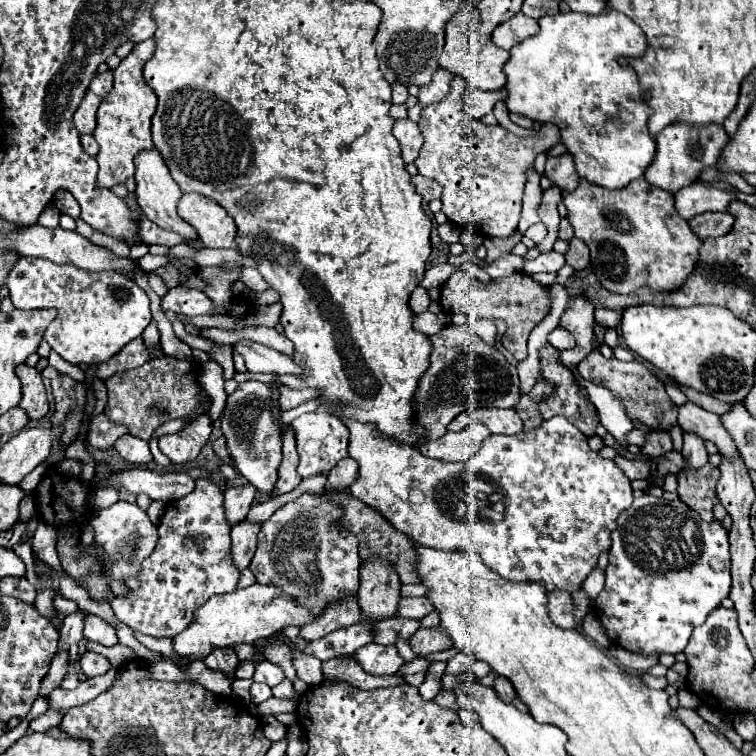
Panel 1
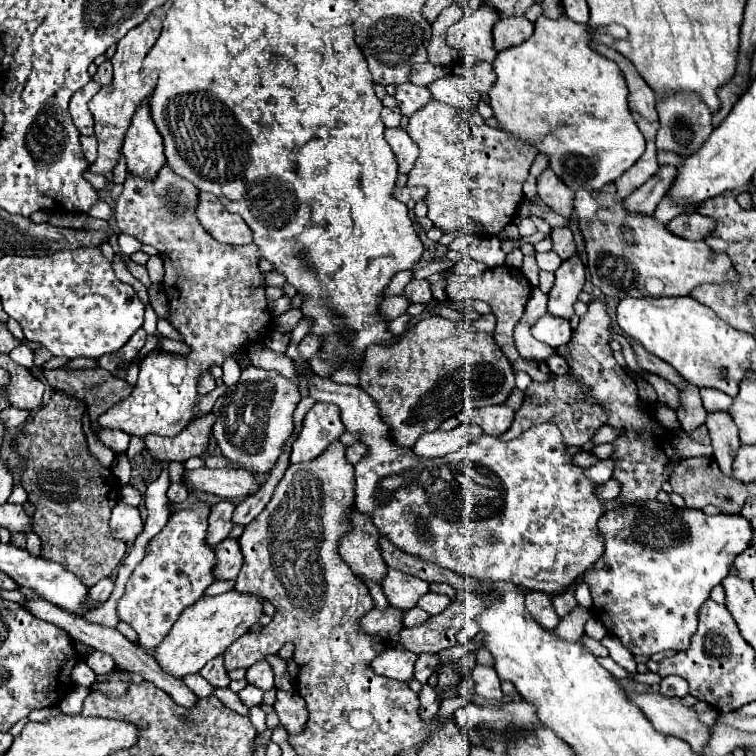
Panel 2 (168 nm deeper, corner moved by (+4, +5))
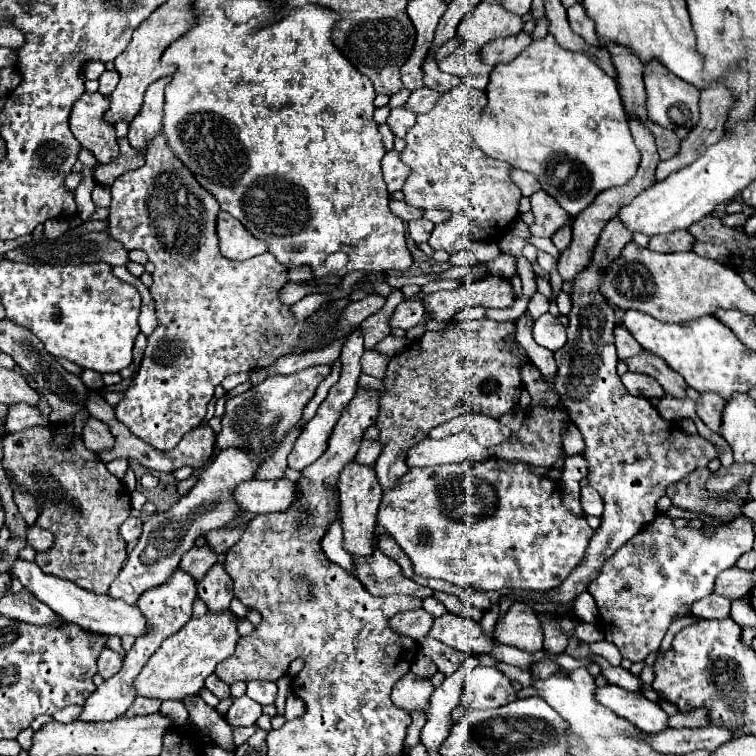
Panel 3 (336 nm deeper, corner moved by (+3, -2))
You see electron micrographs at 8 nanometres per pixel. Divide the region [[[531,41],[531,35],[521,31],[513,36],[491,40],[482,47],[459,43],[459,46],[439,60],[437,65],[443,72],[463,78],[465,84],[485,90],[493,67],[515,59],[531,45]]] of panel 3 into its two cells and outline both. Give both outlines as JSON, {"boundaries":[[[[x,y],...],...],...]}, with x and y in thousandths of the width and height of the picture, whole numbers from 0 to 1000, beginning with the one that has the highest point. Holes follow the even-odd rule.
{"boundaries":[[[[694,41],[668,50],[656,50],[635,62],[636,79],[648,89],[660,83],[673,83],[693,69],[694,63],[702,60],[702,54],[702,46]]],[[[607,57],[607,61],[597,71],[581,79],[578,86],[586,95],[612,103],[615,111],[642,119],[652,89],[638,82],[635,69],[635,62],[630,60]]]]}

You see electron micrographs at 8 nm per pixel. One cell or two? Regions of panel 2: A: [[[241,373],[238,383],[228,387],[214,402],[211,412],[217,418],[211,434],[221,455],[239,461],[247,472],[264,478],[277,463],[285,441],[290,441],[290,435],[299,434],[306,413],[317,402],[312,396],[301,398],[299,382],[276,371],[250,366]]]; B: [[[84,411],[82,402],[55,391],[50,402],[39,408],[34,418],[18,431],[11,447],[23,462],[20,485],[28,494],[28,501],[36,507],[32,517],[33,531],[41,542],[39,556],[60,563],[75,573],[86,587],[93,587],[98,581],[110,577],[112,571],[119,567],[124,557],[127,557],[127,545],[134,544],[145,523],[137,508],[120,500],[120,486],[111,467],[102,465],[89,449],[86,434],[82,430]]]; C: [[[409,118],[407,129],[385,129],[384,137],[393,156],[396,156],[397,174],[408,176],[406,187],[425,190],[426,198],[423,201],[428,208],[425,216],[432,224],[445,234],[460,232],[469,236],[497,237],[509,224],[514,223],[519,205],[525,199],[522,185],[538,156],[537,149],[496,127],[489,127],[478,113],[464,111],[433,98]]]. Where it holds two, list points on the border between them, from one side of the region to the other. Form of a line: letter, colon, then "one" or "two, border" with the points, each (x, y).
A: two, border (301, 398), (292, 414), (294, 434)
B: two, border (119, 499), (111, 511), (108, 523), (111, 532), (127, 544)
C: two, border (405, 130), (418, 150), (412, 168), (406, 173)

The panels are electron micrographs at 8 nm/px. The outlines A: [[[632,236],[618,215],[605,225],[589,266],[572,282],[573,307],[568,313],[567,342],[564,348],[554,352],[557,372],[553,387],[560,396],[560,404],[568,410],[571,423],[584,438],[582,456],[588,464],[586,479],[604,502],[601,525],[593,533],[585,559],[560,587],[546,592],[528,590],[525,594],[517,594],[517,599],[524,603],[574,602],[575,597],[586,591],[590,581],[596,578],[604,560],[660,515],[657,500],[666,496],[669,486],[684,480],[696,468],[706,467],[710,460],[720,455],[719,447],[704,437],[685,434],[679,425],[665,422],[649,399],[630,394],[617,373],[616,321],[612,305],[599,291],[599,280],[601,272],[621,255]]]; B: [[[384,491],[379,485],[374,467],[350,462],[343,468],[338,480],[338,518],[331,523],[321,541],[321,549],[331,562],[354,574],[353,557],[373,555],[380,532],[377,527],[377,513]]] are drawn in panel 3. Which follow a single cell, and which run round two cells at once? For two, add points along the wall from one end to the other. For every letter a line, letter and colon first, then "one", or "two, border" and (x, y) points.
A: one
B: two, border (339, 516), (341, 546), (352, 557)

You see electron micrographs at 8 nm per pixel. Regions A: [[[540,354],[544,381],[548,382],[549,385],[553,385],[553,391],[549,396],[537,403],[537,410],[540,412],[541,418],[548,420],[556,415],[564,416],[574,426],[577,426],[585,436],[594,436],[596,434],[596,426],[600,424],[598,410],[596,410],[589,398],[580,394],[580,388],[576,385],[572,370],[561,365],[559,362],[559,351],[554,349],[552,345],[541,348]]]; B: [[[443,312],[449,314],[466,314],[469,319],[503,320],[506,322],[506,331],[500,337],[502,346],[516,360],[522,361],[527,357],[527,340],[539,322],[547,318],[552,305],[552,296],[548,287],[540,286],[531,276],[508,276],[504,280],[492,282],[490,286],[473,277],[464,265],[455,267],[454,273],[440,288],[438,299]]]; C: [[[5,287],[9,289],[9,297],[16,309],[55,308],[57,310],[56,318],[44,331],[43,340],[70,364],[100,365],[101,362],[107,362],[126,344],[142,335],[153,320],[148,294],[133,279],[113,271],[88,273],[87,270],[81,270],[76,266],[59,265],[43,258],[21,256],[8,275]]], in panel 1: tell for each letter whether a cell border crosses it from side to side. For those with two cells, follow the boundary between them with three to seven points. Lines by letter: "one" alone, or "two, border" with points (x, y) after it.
A: one
B: one
C: one

